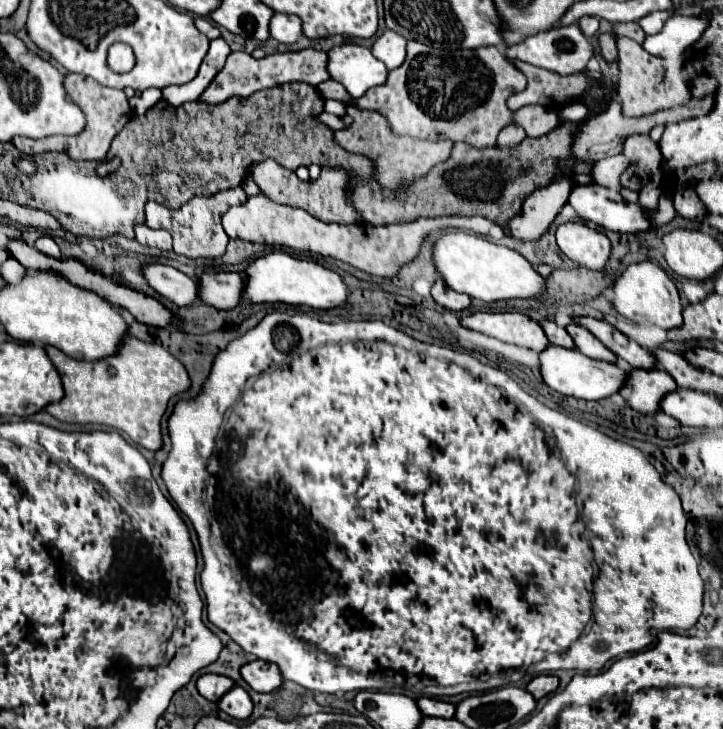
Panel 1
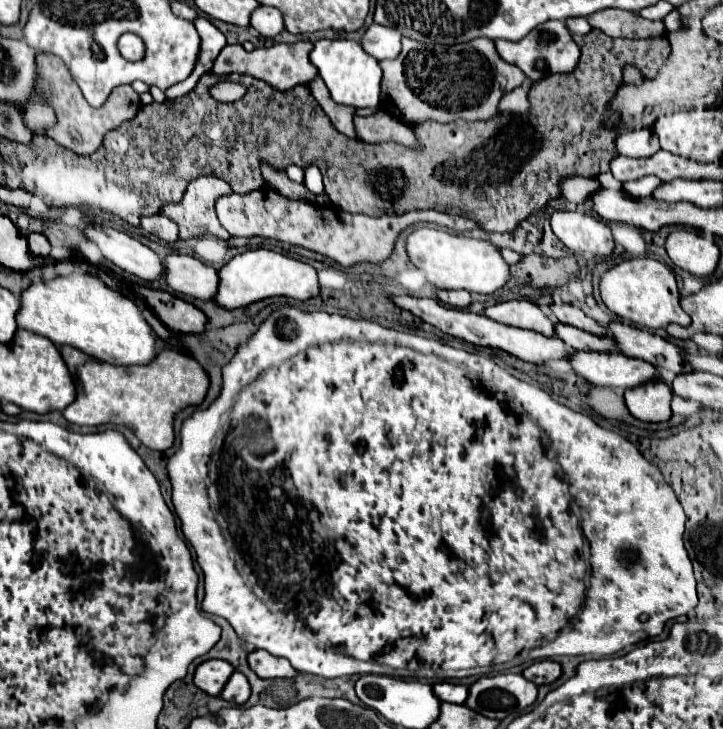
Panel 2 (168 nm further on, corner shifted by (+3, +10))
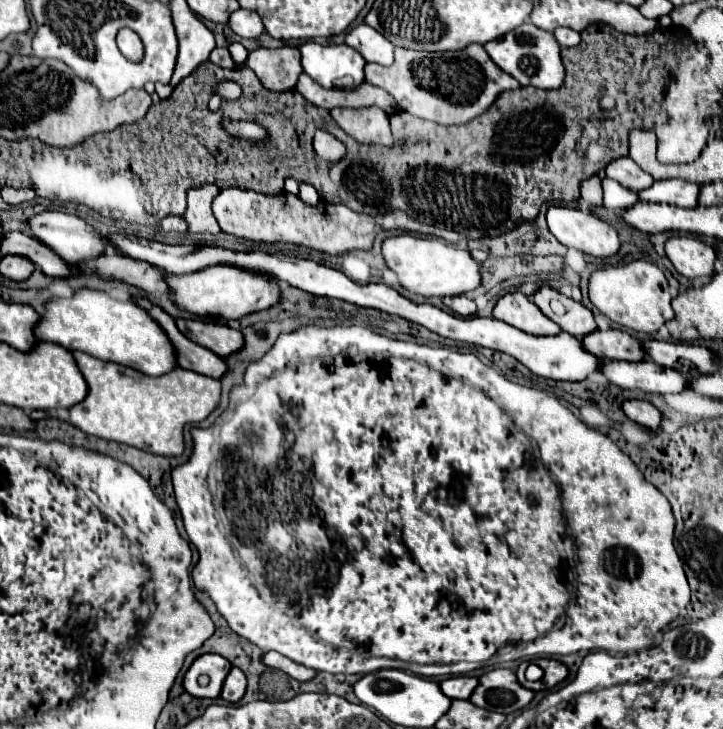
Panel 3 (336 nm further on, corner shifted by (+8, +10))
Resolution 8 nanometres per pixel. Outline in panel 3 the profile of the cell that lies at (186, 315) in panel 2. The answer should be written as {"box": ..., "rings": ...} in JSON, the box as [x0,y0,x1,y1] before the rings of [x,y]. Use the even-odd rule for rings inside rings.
{"box":[175,319,243,357],"rings":[[[175,319],[175,321],[177,327],[185,333],[185,337],[197,341],[201,347],[207,347],[219,357],[227,357],[243,347],[241,331],[235,331],[227,325],[205,323],[199,319]]]}

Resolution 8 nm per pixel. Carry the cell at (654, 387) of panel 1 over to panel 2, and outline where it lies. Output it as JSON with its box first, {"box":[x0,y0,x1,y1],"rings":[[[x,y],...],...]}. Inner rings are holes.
{"box":[624,381,672,423],"rings":[[[652,381],[624,393],[630,413],[640,421],[660,423],[670,419],[672,391],[664,381]]]}

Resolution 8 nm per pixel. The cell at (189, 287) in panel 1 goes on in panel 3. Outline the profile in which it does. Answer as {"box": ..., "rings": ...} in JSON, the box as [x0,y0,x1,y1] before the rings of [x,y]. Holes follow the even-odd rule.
{"box":[31,211,113,263],"rings":[[[45,211],[31,219],[31,235],[49,245],[57,255],[61,255],[67,263],[87,261],[87,257],[99,257],[99,253],[113,251],[111,245],[103,245],[103,233],[85,223],[85,219],[61,211]]]}

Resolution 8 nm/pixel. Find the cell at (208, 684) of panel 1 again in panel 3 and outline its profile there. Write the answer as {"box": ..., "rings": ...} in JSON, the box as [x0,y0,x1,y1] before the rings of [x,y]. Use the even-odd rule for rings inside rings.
{"box":[183,655,231,699],"rings":[[[201,655],[189,667],[183,685],[185,685],[187,693],[191,693],[193,697],[211,697],[211,699],[219,697],[221,685],[225,681],[229,669],[231,669],[231,663],[225,657],[221,657],[221,655]],[[199,675],[209,675],[211,677],[207,687],[201,687],[197,683]]]}

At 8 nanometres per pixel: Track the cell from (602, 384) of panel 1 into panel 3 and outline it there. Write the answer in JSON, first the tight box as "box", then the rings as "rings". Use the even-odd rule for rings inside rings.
{"box":[599,359,687,393],"rings":[[[649,359],[643,361],[607,361],[599,371],[621,389],[639,389],[643,393],[679,393],[687,387],[687,379]]]}

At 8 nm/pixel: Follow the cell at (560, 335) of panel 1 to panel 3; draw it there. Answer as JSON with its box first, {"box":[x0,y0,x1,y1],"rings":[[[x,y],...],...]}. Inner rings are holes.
{"box":[581,329,645,361],"rings":[[[597,329],[591,335],[581,337],[581,345],[589,353],[595,353],[595,357],[605,361],[615,361],[615,359],[641,361],[645,357],[641,343],[629,333],[619,329],[607,329],[605,333]]]}

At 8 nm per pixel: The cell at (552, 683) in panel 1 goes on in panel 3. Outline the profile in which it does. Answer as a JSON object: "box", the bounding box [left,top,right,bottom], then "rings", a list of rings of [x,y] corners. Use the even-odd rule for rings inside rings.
{"box":[517,659,567,691],"rings":[[[533,659],[533,663],[537,663],[543,671],[545,671],[545,675],[543,675],[543,679],[539,679],[539,681],[535,681],[535,683],[531,683],[531,681],[527,681],[525,677],[523,677],[523,671],[525,671],[525,665],[517,671],[517,677],[519,677],[519,683],[523,685],[523,687],[527,687],[527,689],[531,689],[531,691],[541,691],[541,689],[551,689],[551,687],[555,687],[557,683],[561,683],[565,677],[567,677],[567,667],[563,665],[563,663],[559,663],[559,661],[555,661],[555,659]]]}

